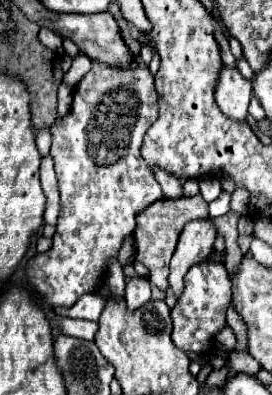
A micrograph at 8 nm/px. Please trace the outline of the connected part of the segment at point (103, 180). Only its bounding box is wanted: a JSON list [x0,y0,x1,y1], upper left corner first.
[26,62,164,306]

